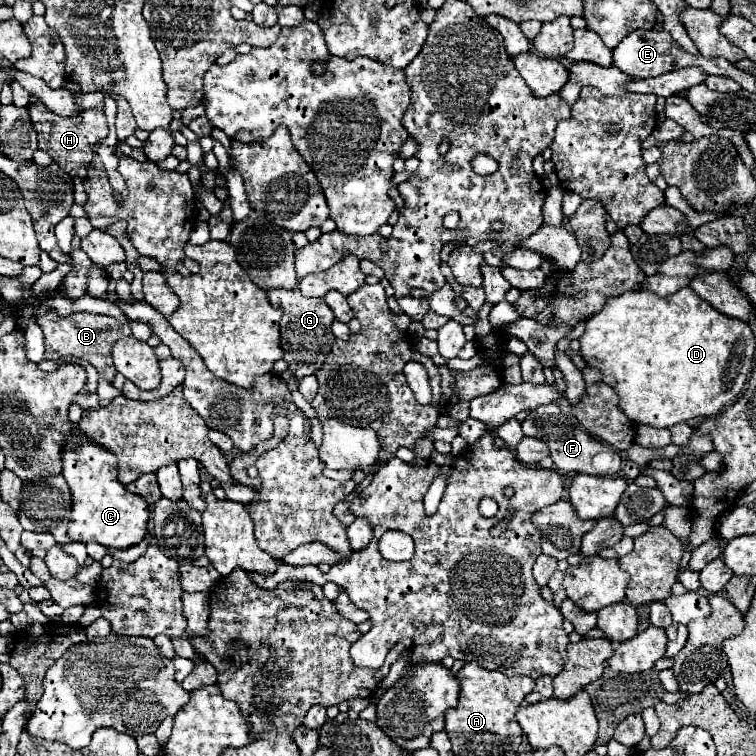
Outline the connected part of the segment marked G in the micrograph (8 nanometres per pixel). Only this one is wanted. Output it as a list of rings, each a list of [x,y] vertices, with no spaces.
[[[273,289],[267,293],[270,303],[275,307],[283,309],[283,319],[281,319],[281,349],[283,349],[283,359],[289,365],[289,371],[293,373],[291,379],[285,383],[289,385],[291,391],[297,391],[297,381],[309,373],[315,373],[321,369],[325,363],[325,357],[329,355],[335,335],[331,333],[331,323],[335,321],[333,311],[323,299],[309,299],[303,297],[299,289]]]

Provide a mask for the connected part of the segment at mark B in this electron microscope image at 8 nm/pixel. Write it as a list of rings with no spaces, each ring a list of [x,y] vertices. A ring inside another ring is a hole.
[[[49,309],[43,315],[37,315],[35,321],[45,335],[45,359],[59,359],[63,355],[75,355],[75,357],[87,359],[97,369],[99,377],[113,383],[117,369],[111,363],[111,347],[121,337],[131,335],[131,329],[125,323],[119,323],[117,319],[111,319],[111,317],[93,315],[93,313],[71,313],[67,317],[59,317],[53,309]]]

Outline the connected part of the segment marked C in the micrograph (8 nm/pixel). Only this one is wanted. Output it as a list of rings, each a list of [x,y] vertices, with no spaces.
[[[73,431],[63,443],[63,477],[71,489],[71,519],[67,535],[81,543],[101,543],[113,549],[137,545],[147,535],[149,505],[125,489],[117,479],[117,455],[91,443],[81,431]]]

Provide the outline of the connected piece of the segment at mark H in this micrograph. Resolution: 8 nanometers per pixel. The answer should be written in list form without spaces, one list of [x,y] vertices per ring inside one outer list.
[[[33,103],[31,105],[31,121],[33,127],[37,131],[39,137],[39,149],[47,151],[51,155],[51,159],[55,163],[59,163],[59,167],[69,173],[71,177],[79,177],[79,179],[87,179],[87,171],[89,171],[89,163],[91,163],[91,147],[101,141],[103,137],[107,137],[107,121],[105,121],[105,111],[101,107],[89,109],[89,111],[81,111],[79,115],[71,115],[73,119],[63,119],[61,115],[55,115],[53,111],[47,111],[47,107],[43,107],[43,103]]]

